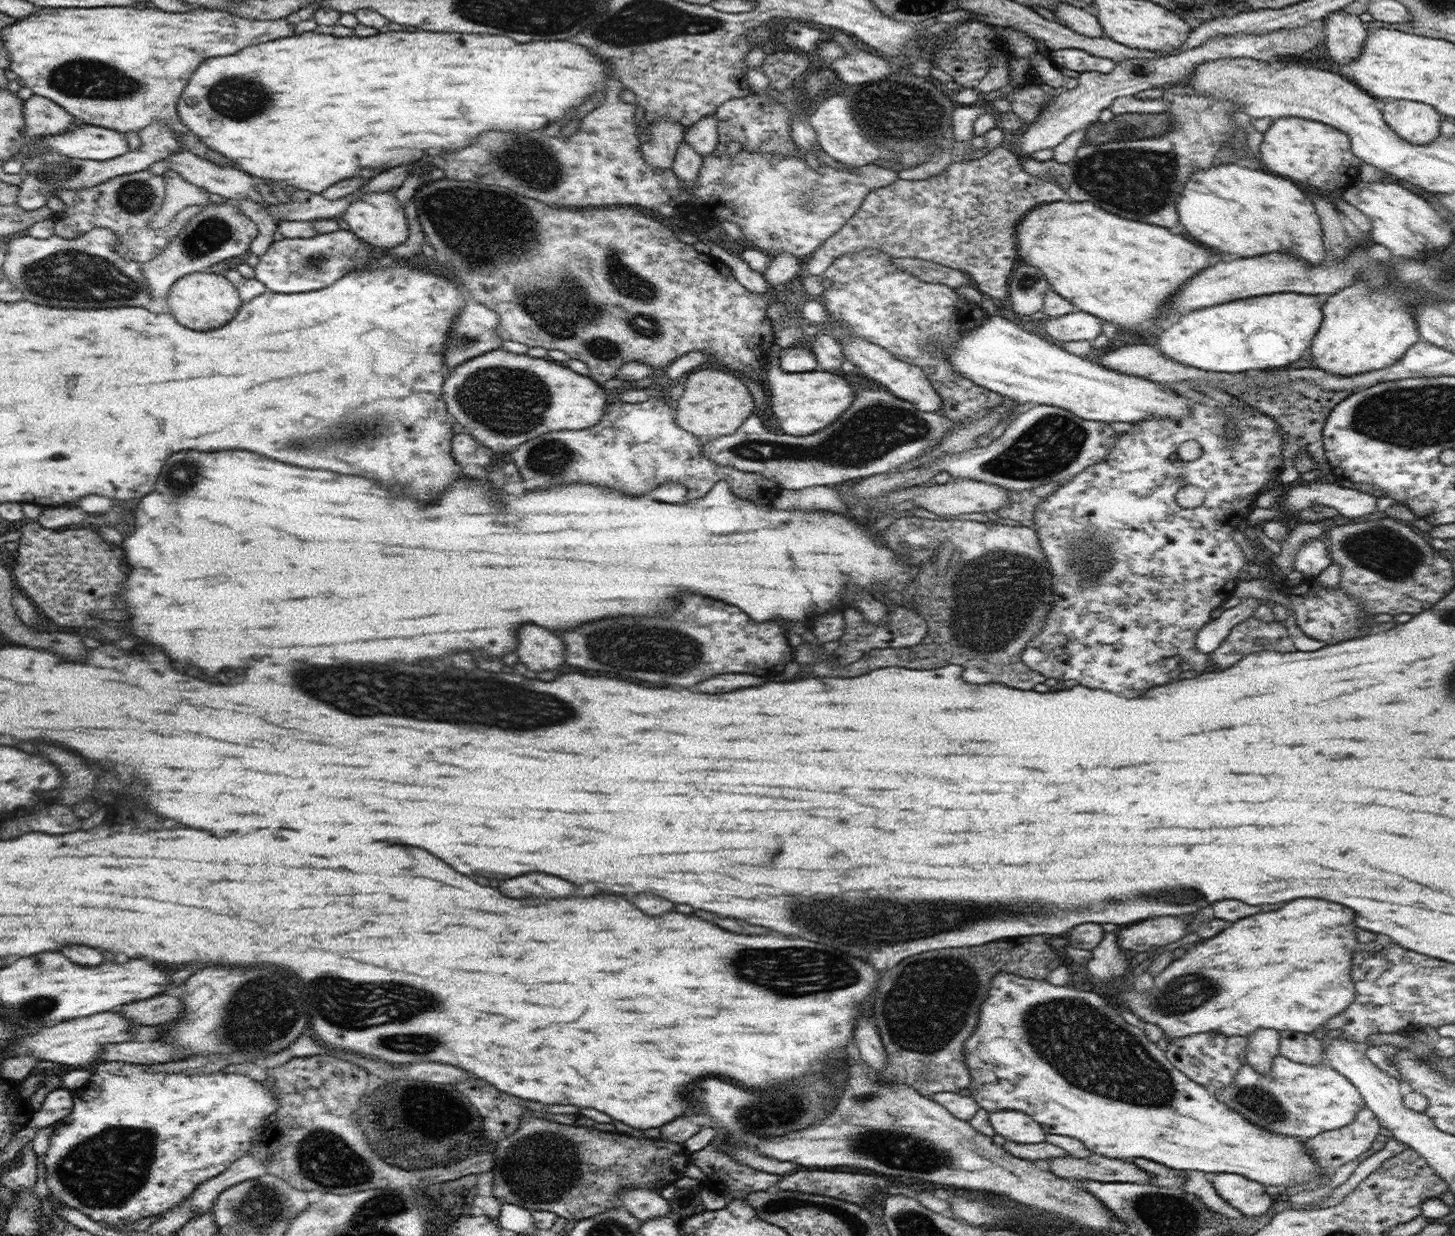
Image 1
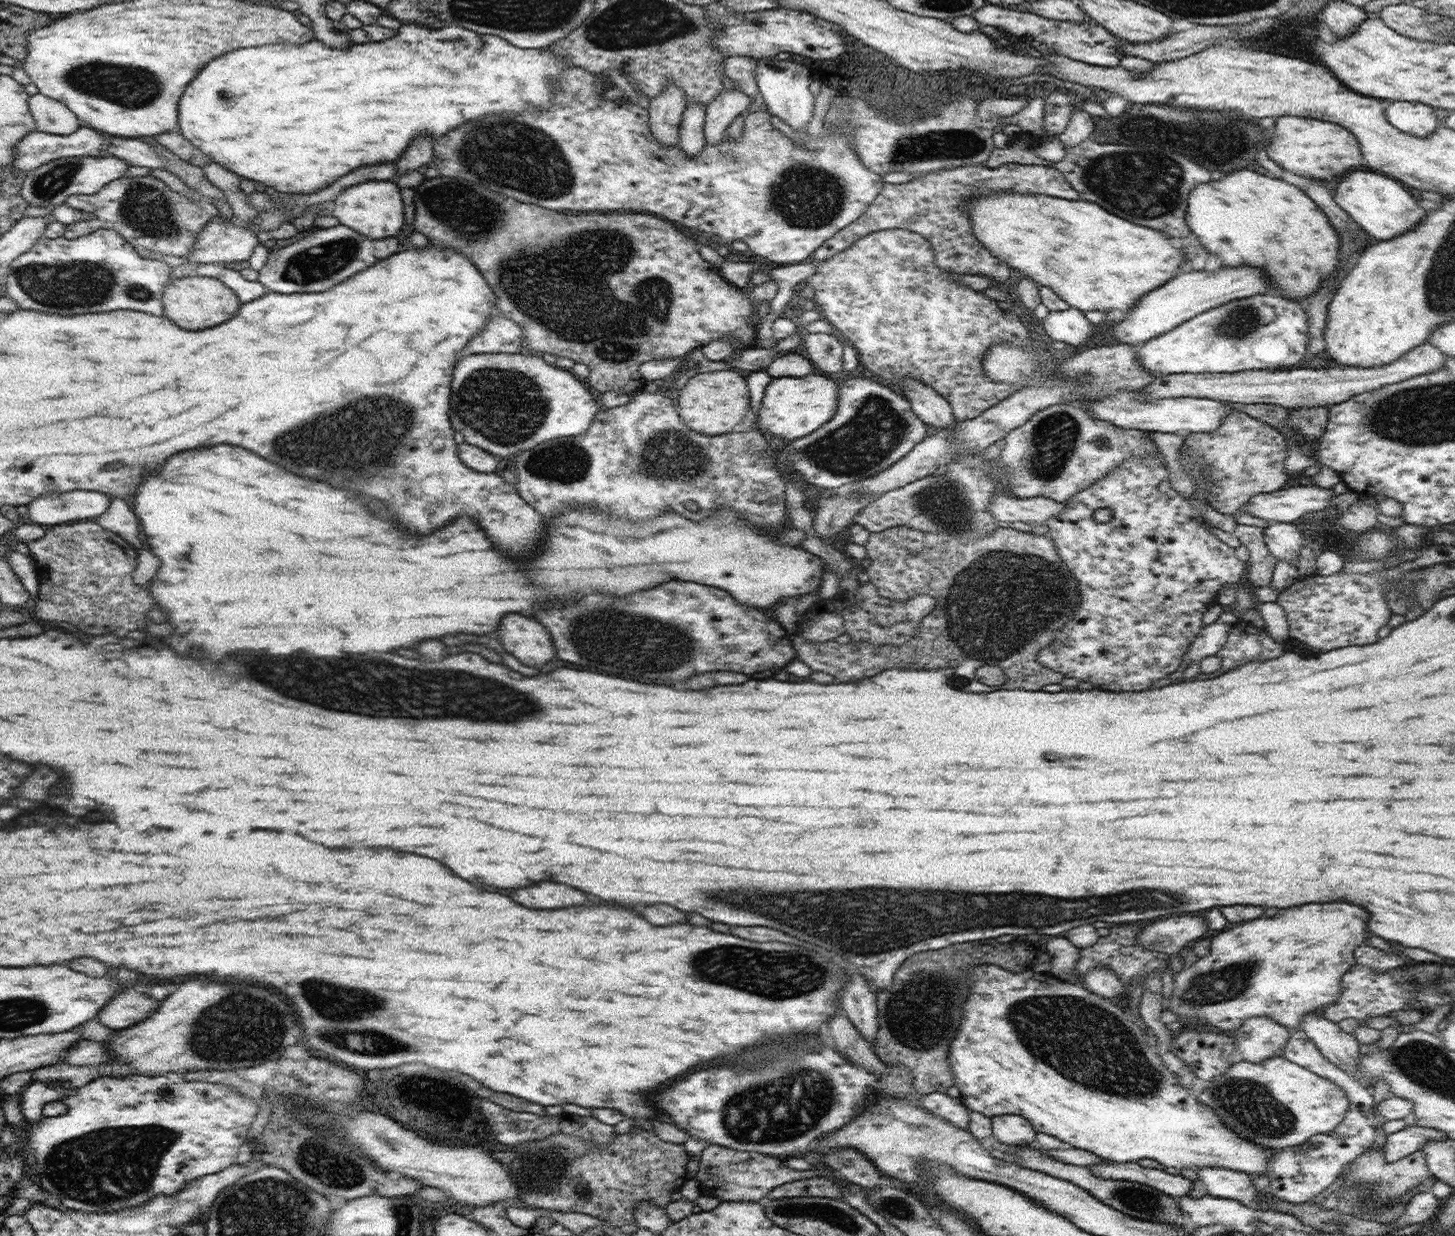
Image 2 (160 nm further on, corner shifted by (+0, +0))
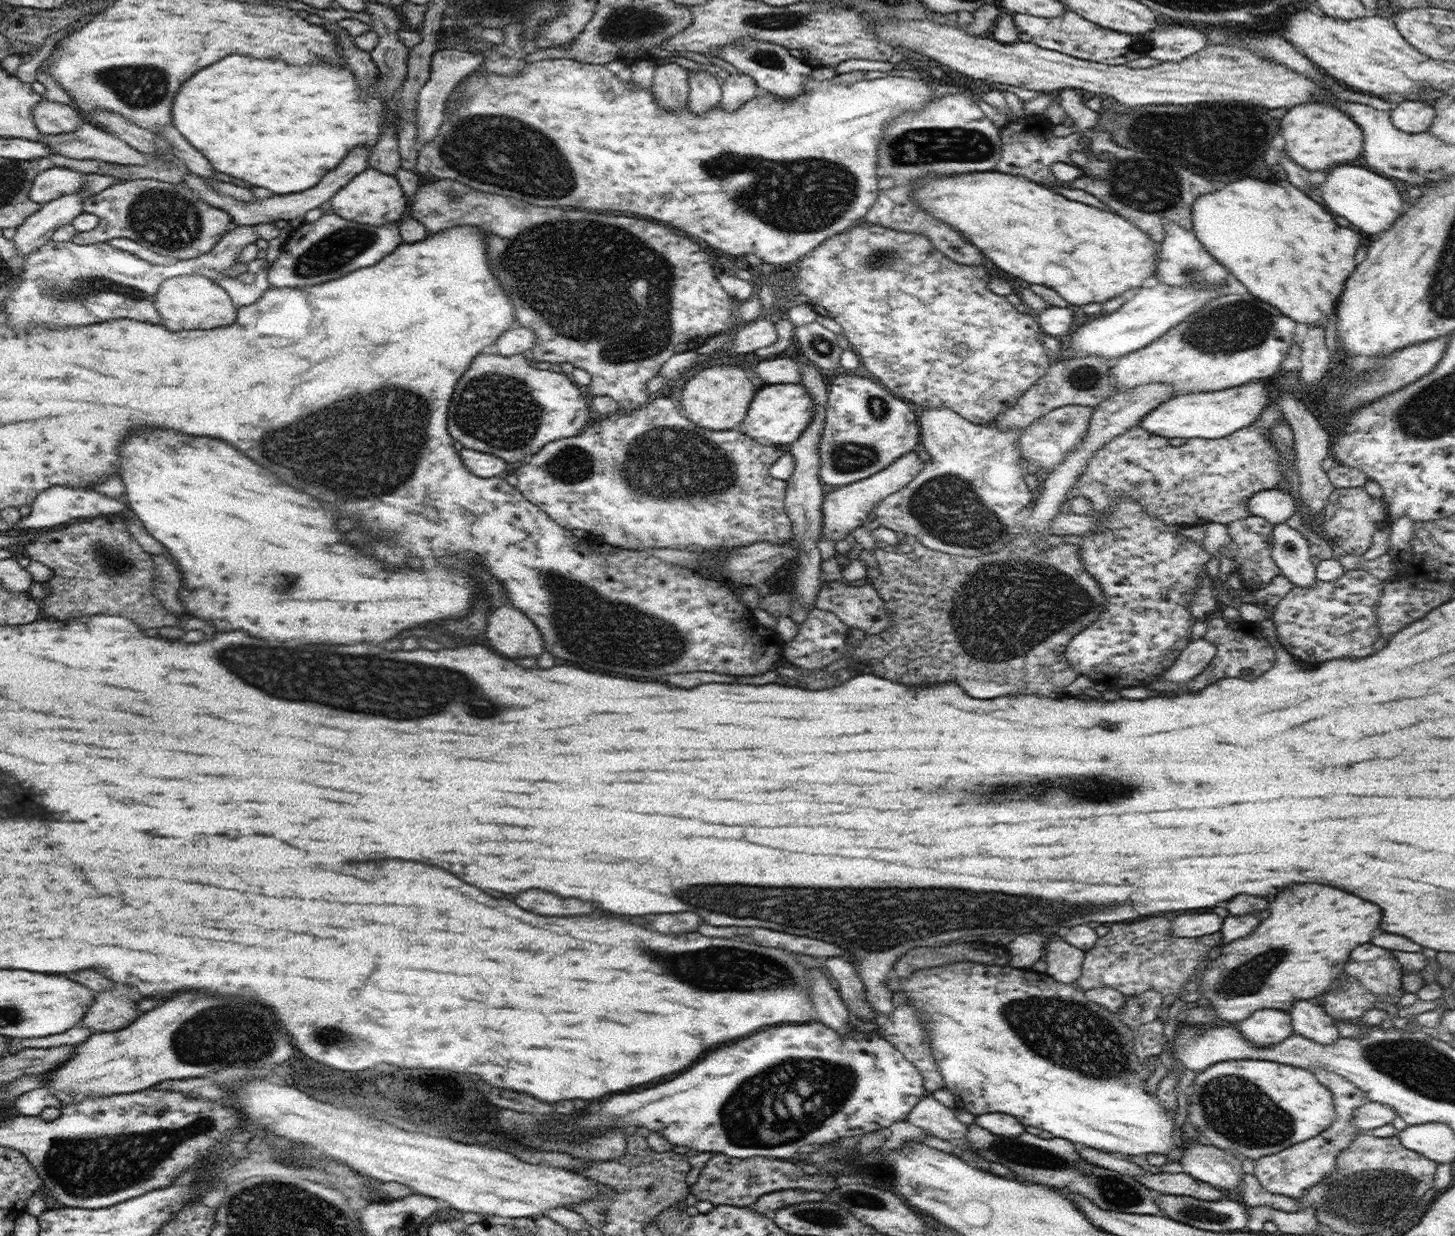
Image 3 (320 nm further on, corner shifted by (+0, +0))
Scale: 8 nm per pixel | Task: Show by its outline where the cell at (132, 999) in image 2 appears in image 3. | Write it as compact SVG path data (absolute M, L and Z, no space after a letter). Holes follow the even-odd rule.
M110 990L94 998L94 1006L82 1018L82 1025L94 1033L110 1032L130 1026L136 1016L136 1002L118 994L118 990Z

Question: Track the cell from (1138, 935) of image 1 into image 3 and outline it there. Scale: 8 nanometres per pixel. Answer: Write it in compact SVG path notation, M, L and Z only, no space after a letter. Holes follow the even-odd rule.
M1214 912L1206 914L1182 914L1172 922L1172 934L1174 936L1204 936L1204 934L1214 934L1222 928L1222 918Z

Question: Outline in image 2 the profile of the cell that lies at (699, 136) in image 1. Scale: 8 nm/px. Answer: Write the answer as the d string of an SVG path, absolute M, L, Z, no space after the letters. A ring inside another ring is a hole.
M723 89L707 104L705 125L706 143L722 141L726 128L750 106L750 97L739 89Z

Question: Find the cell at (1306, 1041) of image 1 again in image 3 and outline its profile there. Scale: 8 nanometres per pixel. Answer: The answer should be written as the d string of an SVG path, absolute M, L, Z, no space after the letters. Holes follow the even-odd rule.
M1322 1068L1316 1069L1314 1074L1320 1084L1328 1088L1334 1099L1334 1118L1330 1126L1318 1136L1294 1144L1280 1153L1270 1154L1255 1161L1253 1173L1266 1190L1274 1194L1284 1194L1297 1200L1302 1198L1309 1188L1314 1187L1325 1176L1331 1175L1340 1152L1343 1152L1344 1148L1348 1148L1354 1142L1357 1134L1360 1133L1353 1128L1353 1123L1351 1122L1354 1111L1368 1102L1365 1094L1344 1077L1330 1071L1324 1071Z

